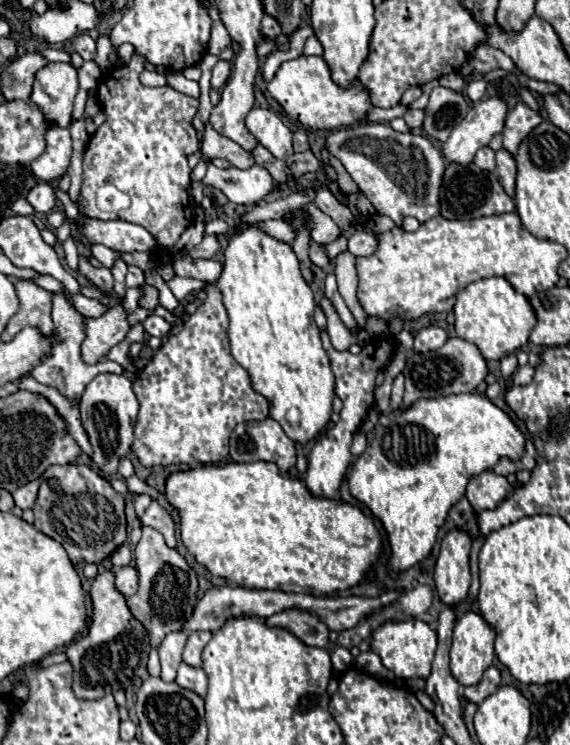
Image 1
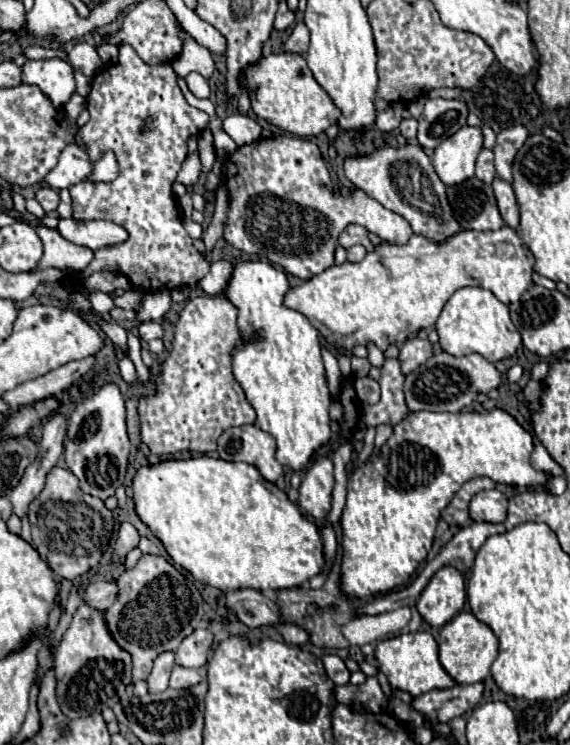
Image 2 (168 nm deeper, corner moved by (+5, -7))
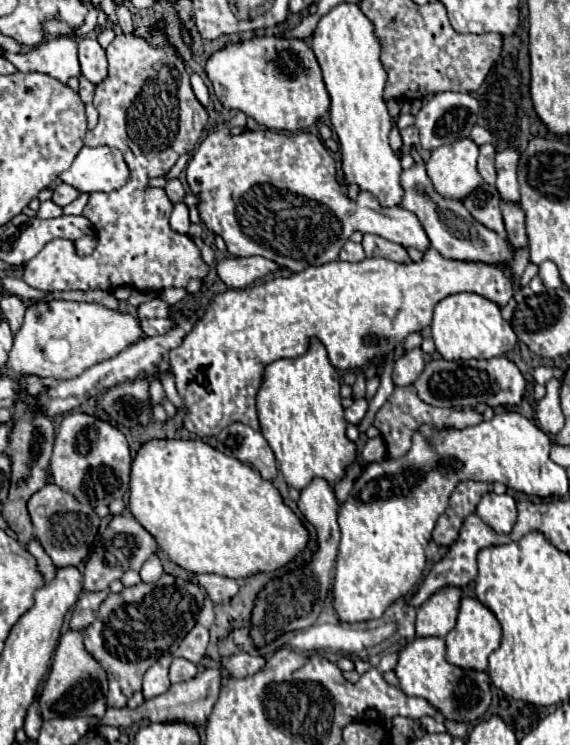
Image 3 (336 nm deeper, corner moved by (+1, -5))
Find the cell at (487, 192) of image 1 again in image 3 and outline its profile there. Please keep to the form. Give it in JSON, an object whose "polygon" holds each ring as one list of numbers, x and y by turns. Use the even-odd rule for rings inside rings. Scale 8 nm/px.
{"polygon":[[486,183,480,185,474,193,470,193,464,199,464,207,484,227,504,235,504,221,502,221,502,213,500,213,500,195,498,195,496,187,486,185]]}

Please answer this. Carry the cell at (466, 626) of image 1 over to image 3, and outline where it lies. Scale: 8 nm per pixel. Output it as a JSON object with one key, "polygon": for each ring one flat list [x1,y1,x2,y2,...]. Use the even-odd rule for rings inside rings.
{"polygon":[[462,597,460,613,458,613,458,623,456,627,446,635,446,661,464,669,478,669,478,671,488,671,488,657,492,651,500,647,500,637,502,629,496,619,496,615,482,605,478,599,472,597]]}

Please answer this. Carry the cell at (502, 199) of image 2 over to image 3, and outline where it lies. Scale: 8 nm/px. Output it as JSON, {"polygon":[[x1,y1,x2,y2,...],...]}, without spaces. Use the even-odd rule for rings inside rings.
{"polygon":[[502,203,500,205,502,215,504,215,504,223,506,223,506,235,510,245,514,245,514,249,526,247,528,239,526,239,526,229,524,229,524,211,520,209,520,205,516,203]]}

